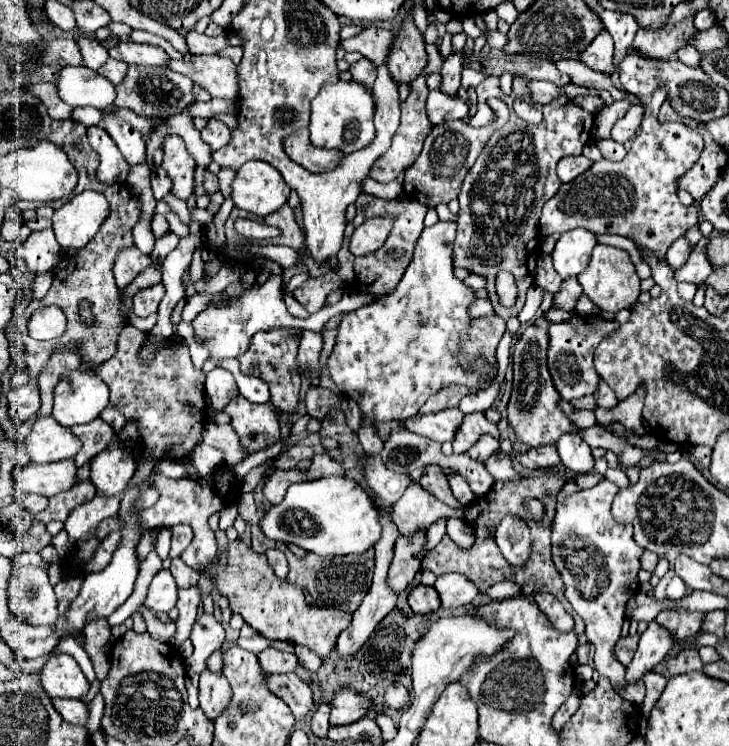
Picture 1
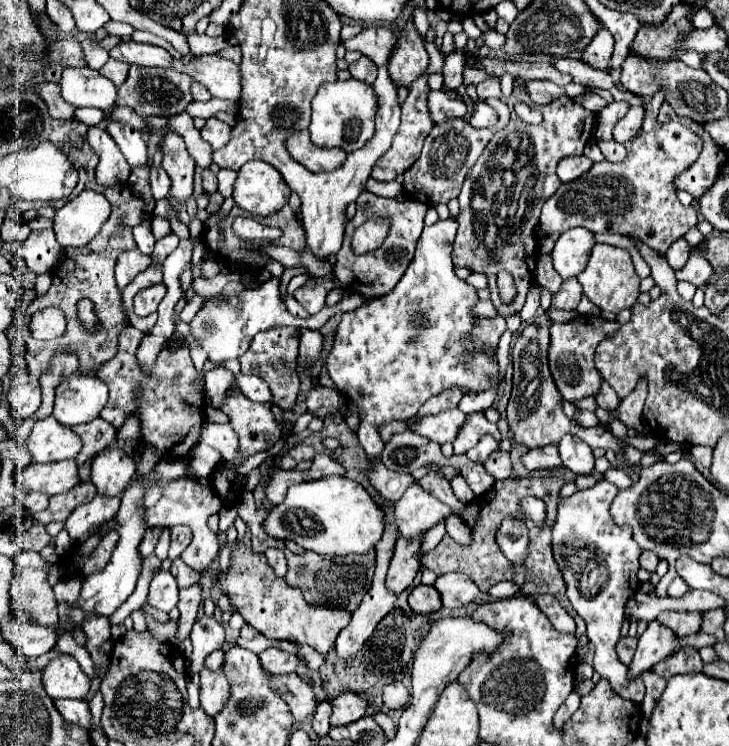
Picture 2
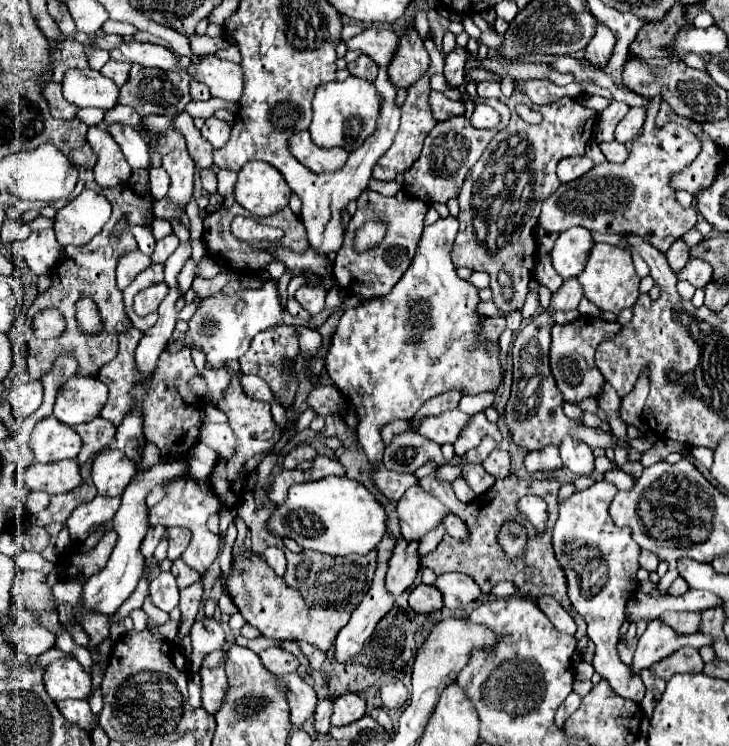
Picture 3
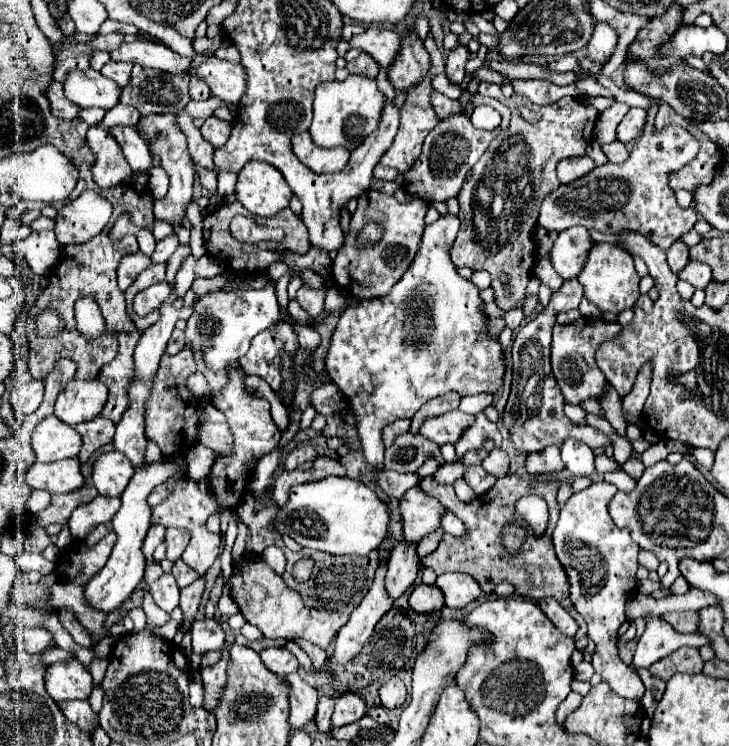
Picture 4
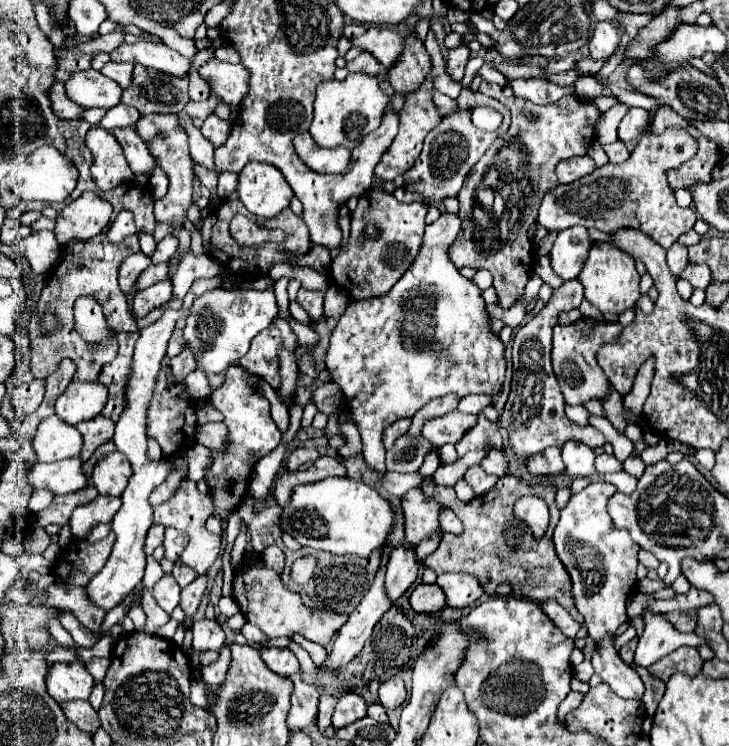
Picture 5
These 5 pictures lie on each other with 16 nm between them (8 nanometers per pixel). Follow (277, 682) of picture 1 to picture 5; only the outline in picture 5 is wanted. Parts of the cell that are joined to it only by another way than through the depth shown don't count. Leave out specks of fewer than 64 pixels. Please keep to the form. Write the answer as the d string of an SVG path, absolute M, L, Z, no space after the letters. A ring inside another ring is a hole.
M290 676L294 682L294 692L292 692L292 708L288 714L288 728L302 730L308 726L316 726L318 722L318 698L320 692L316 686L308 684L302 680L302 676Z

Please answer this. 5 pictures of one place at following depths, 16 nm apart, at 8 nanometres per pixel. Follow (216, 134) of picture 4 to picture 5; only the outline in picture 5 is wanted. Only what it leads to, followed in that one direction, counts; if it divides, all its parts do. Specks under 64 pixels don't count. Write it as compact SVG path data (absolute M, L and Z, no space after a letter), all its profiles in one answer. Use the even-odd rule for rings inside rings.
M214 112L204 120L204 124L202 124L202 134L214 144L214 146L220 146L220 144L224 144L224 140L228 138L228 132L230 132L230 128L232 128L232 122L230 120L222 120L222 118L218 118Z

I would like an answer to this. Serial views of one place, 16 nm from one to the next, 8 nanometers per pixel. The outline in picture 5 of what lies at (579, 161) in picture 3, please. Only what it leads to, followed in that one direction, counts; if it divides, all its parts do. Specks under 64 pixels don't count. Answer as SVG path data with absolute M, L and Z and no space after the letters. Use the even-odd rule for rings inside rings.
M580 156L580 158L568 158L556 166L556 176L560 184L572 184L574 180L580 180L596 170L596 164L590 156Z

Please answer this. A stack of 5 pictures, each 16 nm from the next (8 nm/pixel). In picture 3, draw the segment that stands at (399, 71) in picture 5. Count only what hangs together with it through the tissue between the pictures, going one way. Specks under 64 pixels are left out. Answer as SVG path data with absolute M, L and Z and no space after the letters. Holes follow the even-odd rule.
M408 28L408 32L400 38L400 52L396 54L396 60L392 60L392 66L388 66L390 82L396 88L406 90L428 72L428 66L430 58L422 38L414 28Z

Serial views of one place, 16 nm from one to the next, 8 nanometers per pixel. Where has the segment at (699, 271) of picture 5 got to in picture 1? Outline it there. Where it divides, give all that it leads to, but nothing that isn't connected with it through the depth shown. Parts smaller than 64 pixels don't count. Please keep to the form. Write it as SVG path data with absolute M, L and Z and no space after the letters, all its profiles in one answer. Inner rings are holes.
M703 237L696 246L694 246L688 262L674 272L678 282L692 282L696 286L702 284L702 280L706 280L706 274L712 274L712 266L708 264L706 258L706 248L708 247L709 239Z

